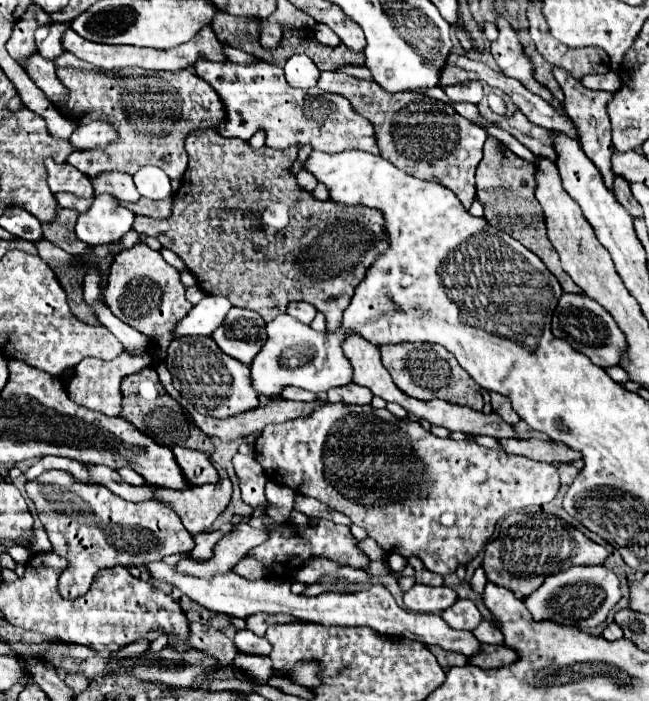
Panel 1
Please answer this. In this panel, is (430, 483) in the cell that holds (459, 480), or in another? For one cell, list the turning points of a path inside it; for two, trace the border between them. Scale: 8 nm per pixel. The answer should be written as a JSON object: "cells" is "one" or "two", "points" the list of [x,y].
{"cells":"one","points":[[442,487]]}

